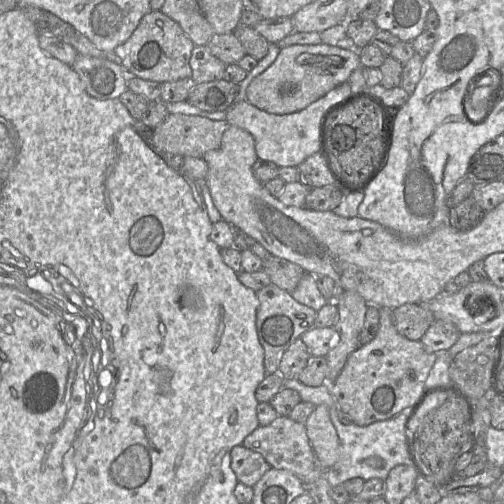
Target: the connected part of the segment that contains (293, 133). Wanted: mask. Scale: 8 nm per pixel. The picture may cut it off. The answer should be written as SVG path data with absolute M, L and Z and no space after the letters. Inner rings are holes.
M344 82L306 108L290 114L271 114L251 105L247 100L238 100L226 111L225 120L230 126L244 129L253 136L259 159L272 161L279 168L298 167L311 155L322 152L323 127L327 115L334 106L354 94L349 84Z

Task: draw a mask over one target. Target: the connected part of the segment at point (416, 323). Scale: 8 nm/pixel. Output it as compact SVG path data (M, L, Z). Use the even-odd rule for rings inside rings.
M403 304L391 309L395 329L410 340L420 341L435 321L433 313L419 304Z

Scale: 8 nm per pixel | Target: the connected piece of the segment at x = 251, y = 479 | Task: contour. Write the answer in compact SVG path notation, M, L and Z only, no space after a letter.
M242 445L234 446L230 452L231 468L238 482L253 487L271 469L263 456Z

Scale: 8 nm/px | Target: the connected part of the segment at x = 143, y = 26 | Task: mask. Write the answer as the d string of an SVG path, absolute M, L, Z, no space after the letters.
M151 10L141 19L129 39L115 48L114 53L120 58L120 64L128 74L165 83L191 78L189 61L194 47L194 43L177 22L161 11Z

